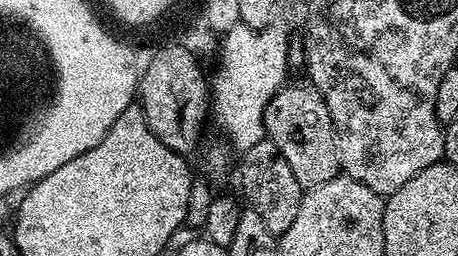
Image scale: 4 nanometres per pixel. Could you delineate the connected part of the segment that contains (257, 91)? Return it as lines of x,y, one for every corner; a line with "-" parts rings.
273,21
268,27
263,28
260,31
255,31
254,28
248,28
246,24
238,22
234,25
234,29
223,32
222,39
224,39
224,48
220,51
220,68
216,71
216,79
214,75
214,82
210,87
210,95
214,100
214,113
220,117
220,123
224,126
224,135
232,142
232,147
236,150
236,153
243,153
246,149
250,149
254,145
258,145
258,141
262,141
266,138
264,134
264,114
266,113
266,105
270,105
270,101
274,96
279,93
281,87
285,86
286,80
284,79
290,72
290,64
288,62
288,48
290,46
290,40
288,40
288,31
280,24
280,21

